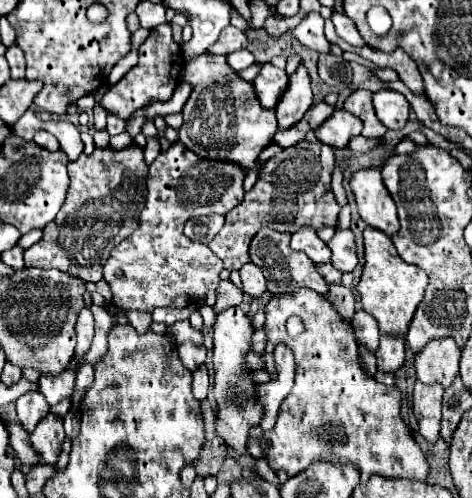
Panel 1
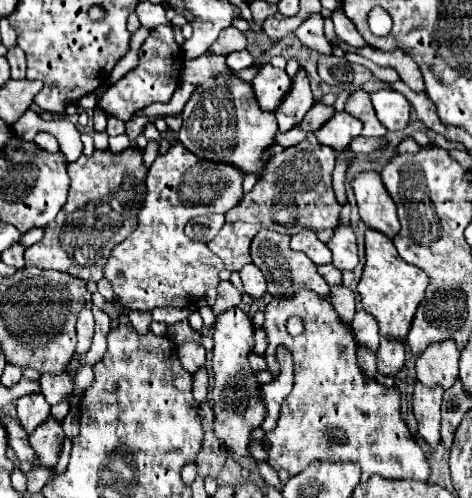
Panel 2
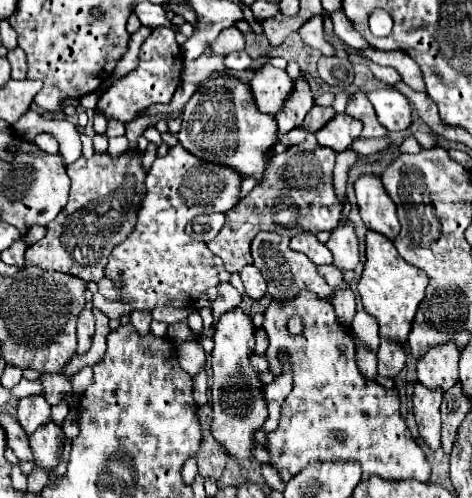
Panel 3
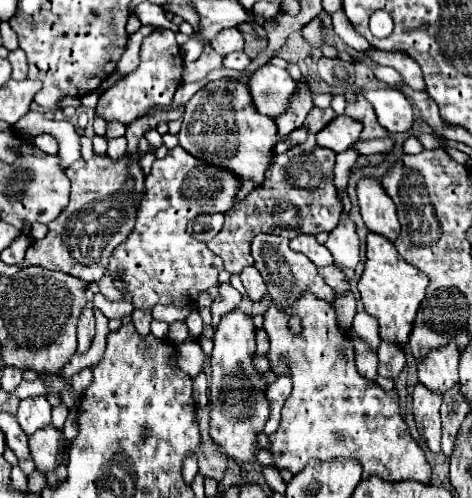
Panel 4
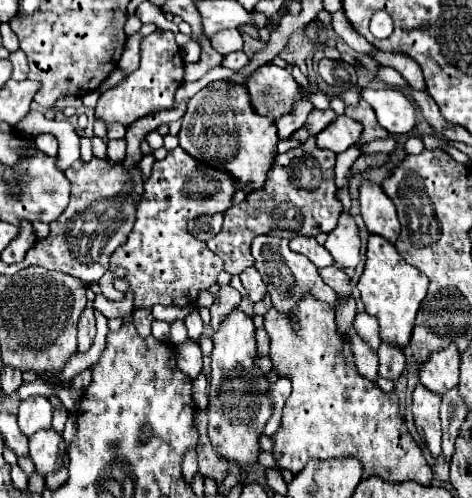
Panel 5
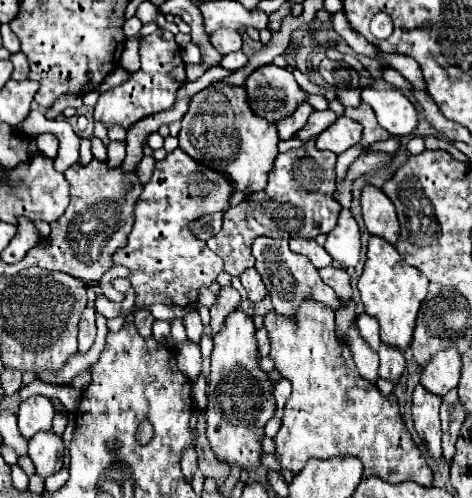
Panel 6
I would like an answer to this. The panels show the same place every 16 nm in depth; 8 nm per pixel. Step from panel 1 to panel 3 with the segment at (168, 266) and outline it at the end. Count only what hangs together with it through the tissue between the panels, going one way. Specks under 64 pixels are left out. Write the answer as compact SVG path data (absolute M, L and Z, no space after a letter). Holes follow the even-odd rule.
M176 144L168 150L166 156L154 160L148 176L146 176L146 196L142 200L142 208L138 212L138 224L122 244L112 250L112 256L106 266L106 278L114 282L116 292L120 294L120 302L132 306L132 310L152 310L156 306L178 306L190 308L198 302L208 288L218 286L218 274L224 268L222 260L214 255L204 242L198 242L185 233L185 227L192 218L210 212L228 212L234 204L240 202L242 192L242 176L234 168L222 164L208 164L192 156L182 144Z

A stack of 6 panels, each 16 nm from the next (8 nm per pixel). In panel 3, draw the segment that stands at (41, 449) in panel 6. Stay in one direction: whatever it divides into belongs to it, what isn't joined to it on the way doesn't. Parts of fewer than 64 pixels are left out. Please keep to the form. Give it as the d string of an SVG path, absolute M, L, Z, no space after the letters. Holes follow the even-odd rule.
M54 420L44 424L44 428L38 428L30 436L30 448L34 452L36 466L46 470L56 468L62 446L64 446L64 432L62 432L62 426L58 426Z

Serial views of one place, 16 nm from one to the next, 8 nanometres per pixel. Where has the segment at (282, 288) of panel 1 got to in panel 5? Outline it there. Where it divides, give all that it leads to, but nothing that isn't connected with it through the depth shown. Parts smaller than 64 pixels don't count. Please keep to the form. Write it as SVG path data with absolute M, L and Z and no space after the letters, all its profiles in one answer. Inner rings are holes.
M268 234L256 236L252 242L252 256L256 260L256 264L254 264L256 270L262 274L264 284L268 286L268 294L270 294L276 310L290 312L296 306L296 302L308 292L312 296L316 296L318 300L324 300L330 306L336 306L336 292L332 292L332 288L328 288L328 284L324 284L324 280L320 280L316 266L306 256L300 256L298 252L292 252L288 248L286 238L268 236Z

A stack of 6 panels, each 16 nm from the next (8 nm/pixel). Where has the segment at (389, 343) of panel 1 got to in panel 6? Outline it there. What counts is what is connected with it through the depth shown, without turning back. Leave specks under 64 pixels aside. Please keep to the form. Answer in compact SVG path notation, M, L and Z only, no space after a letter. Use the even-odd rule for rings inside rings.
M382 344L378 350L380 356L380 376L396 382L404 372L404 354L398 348L390 348L390 344Z

